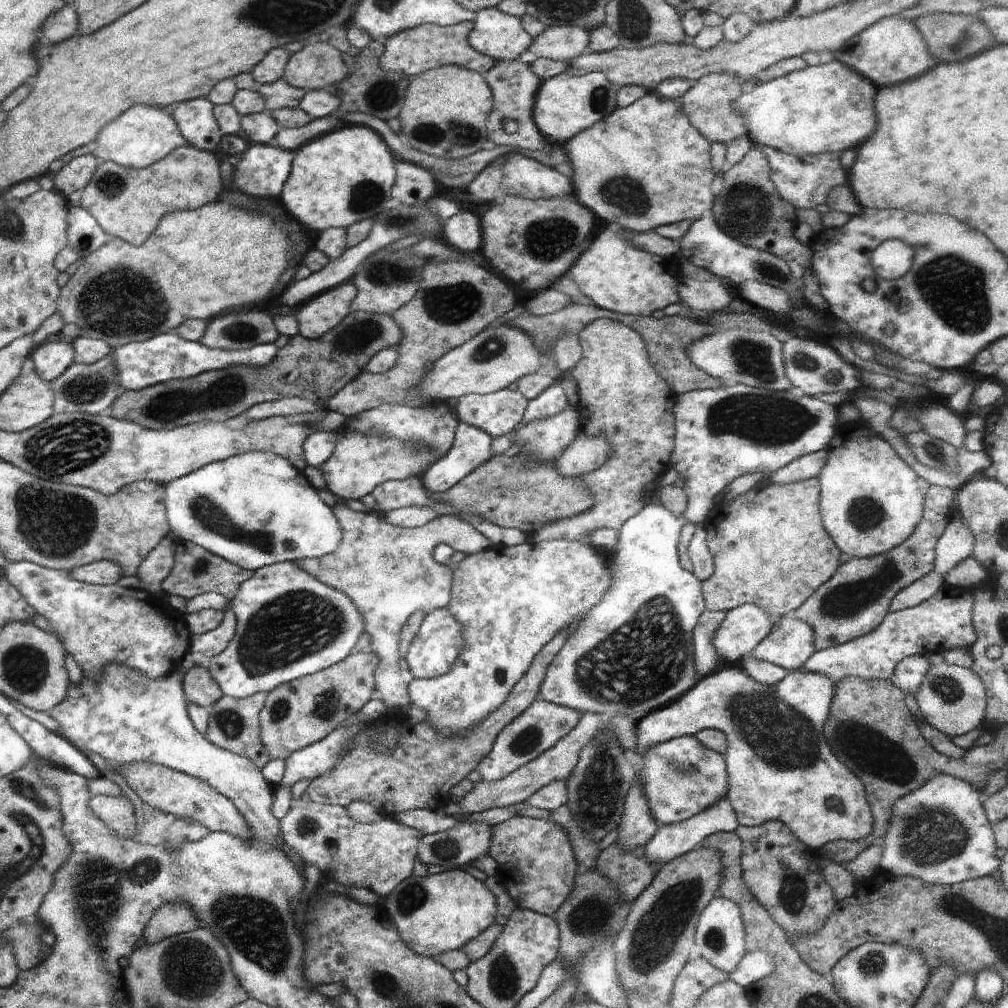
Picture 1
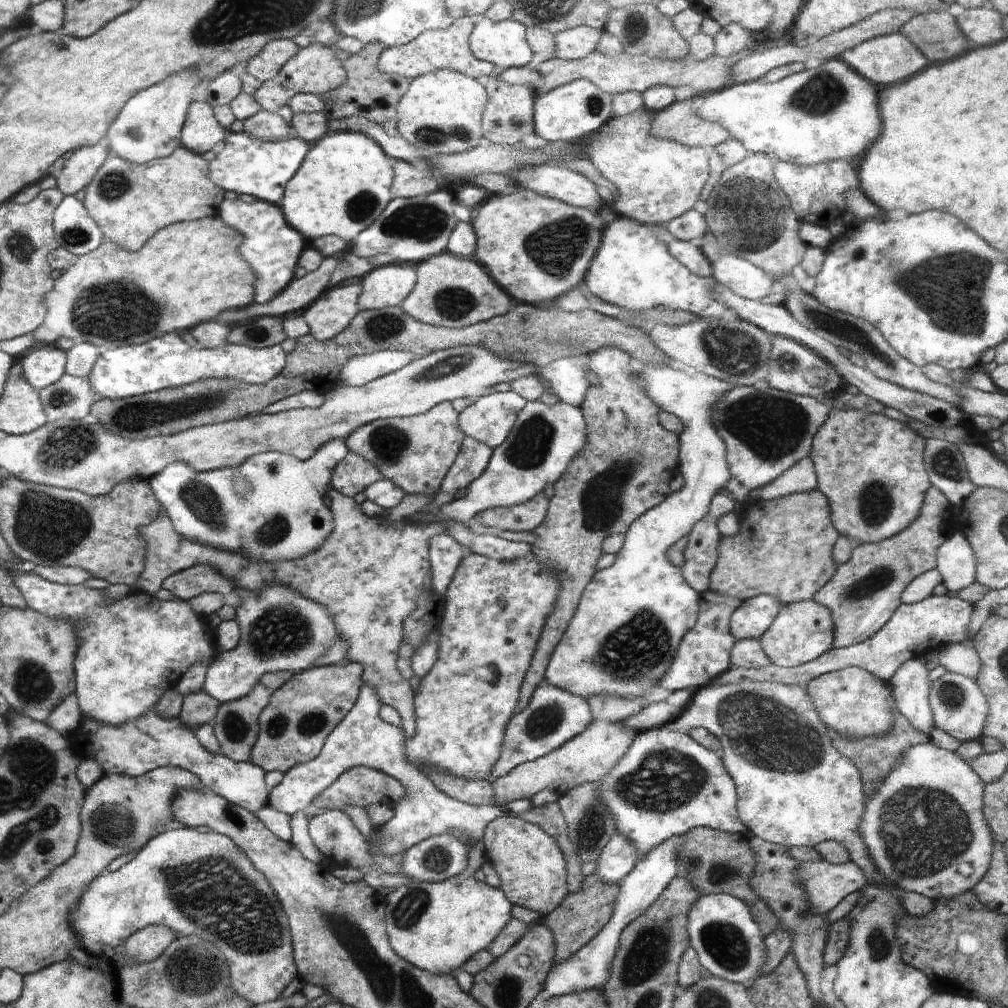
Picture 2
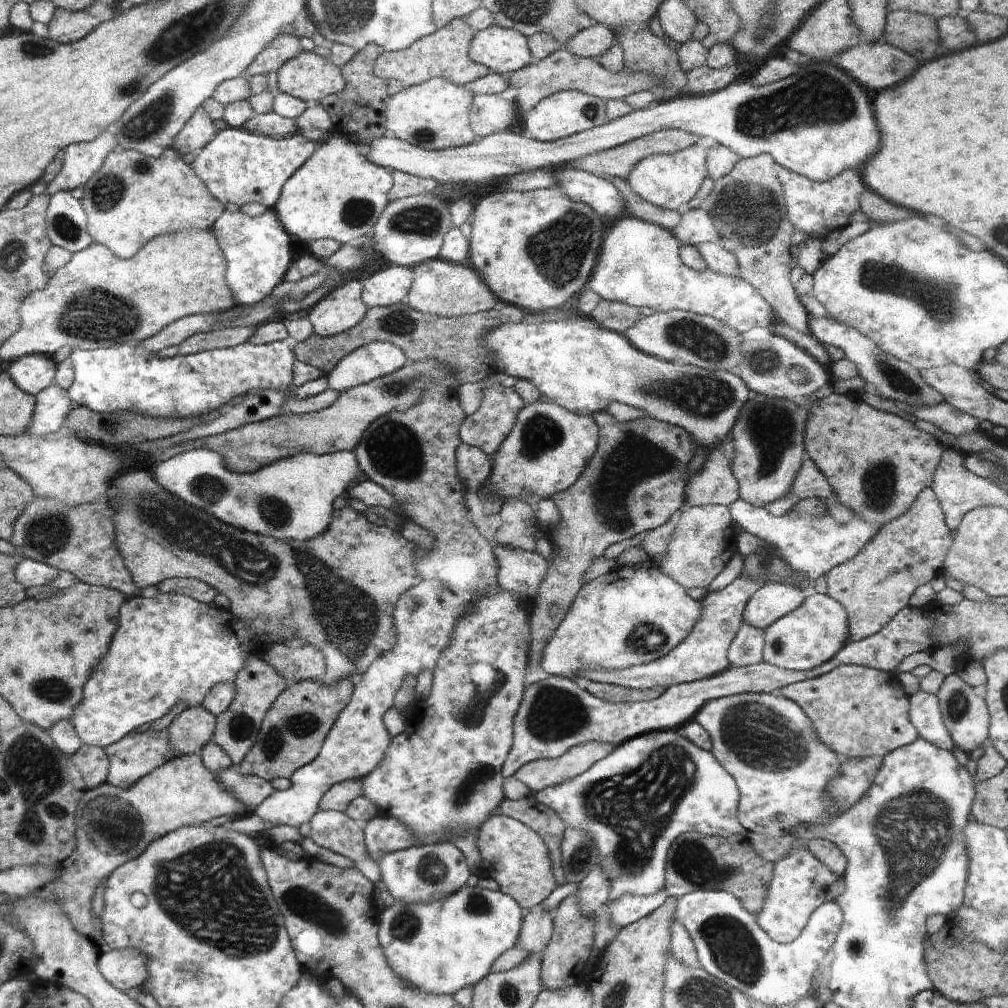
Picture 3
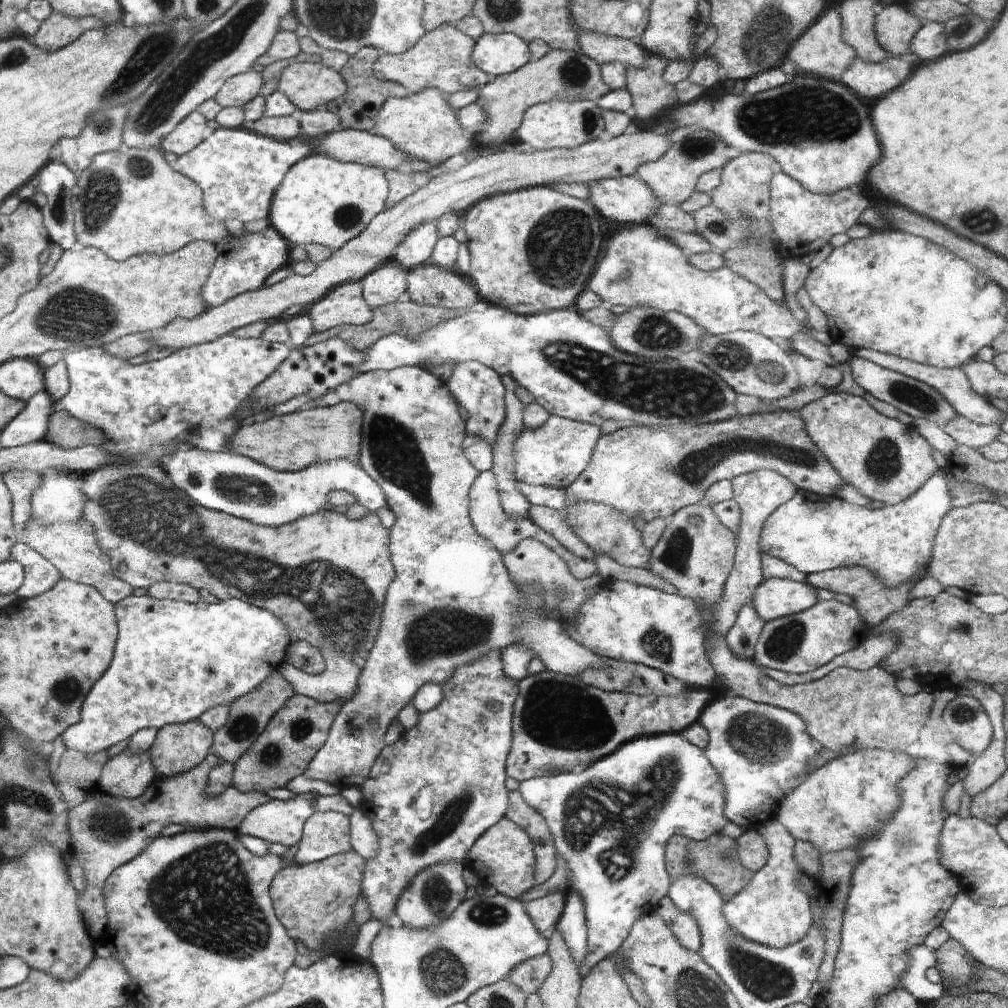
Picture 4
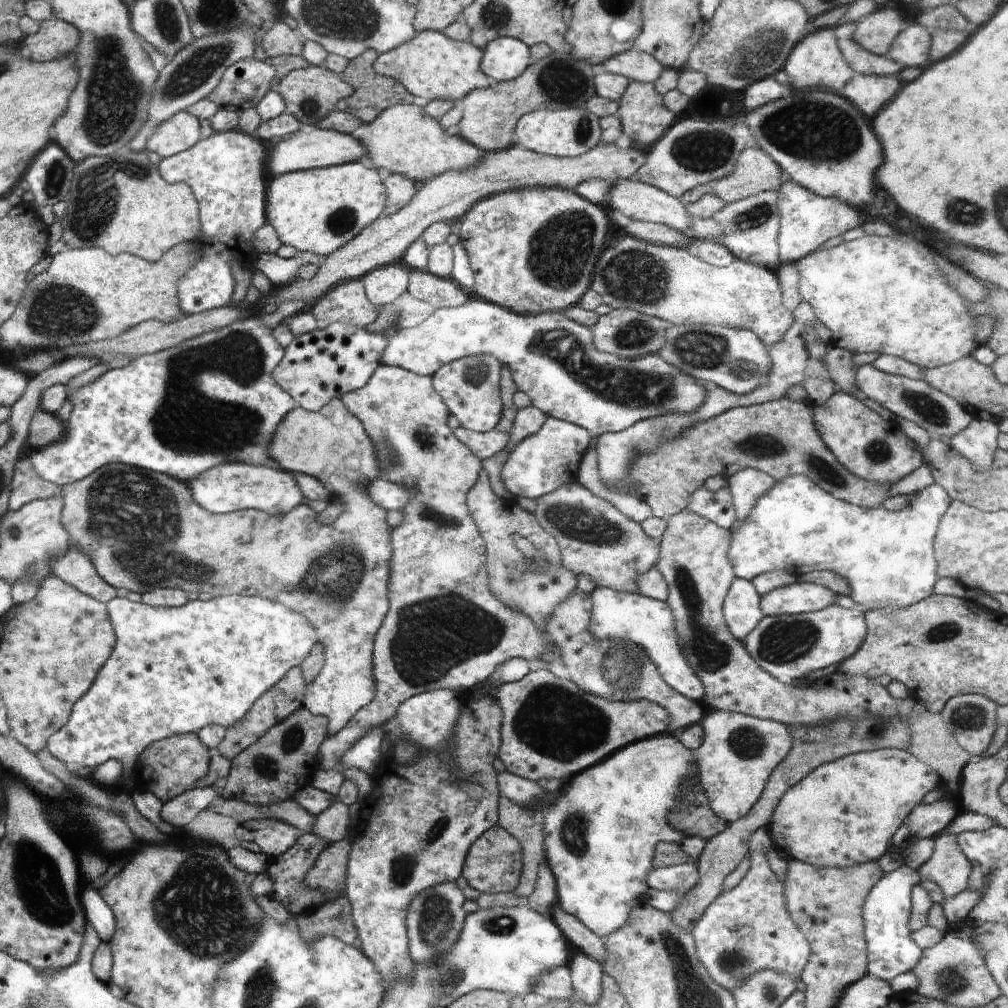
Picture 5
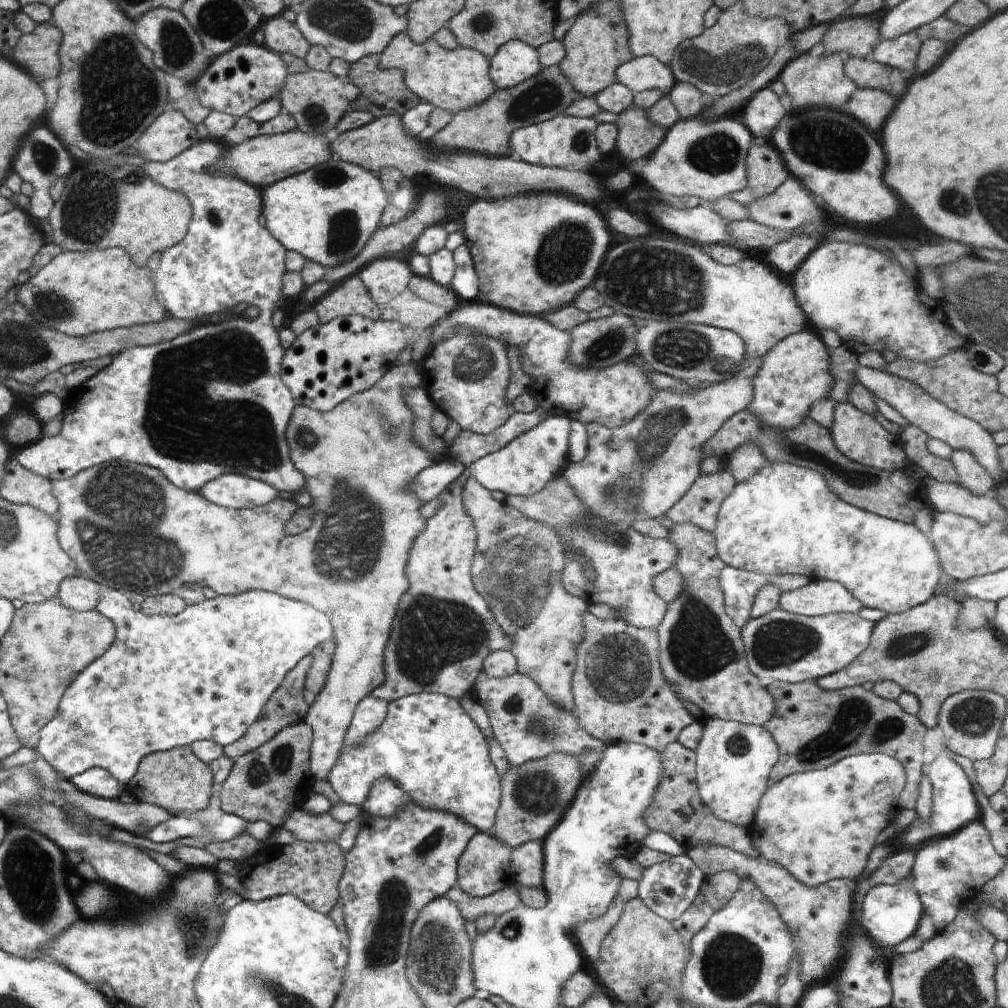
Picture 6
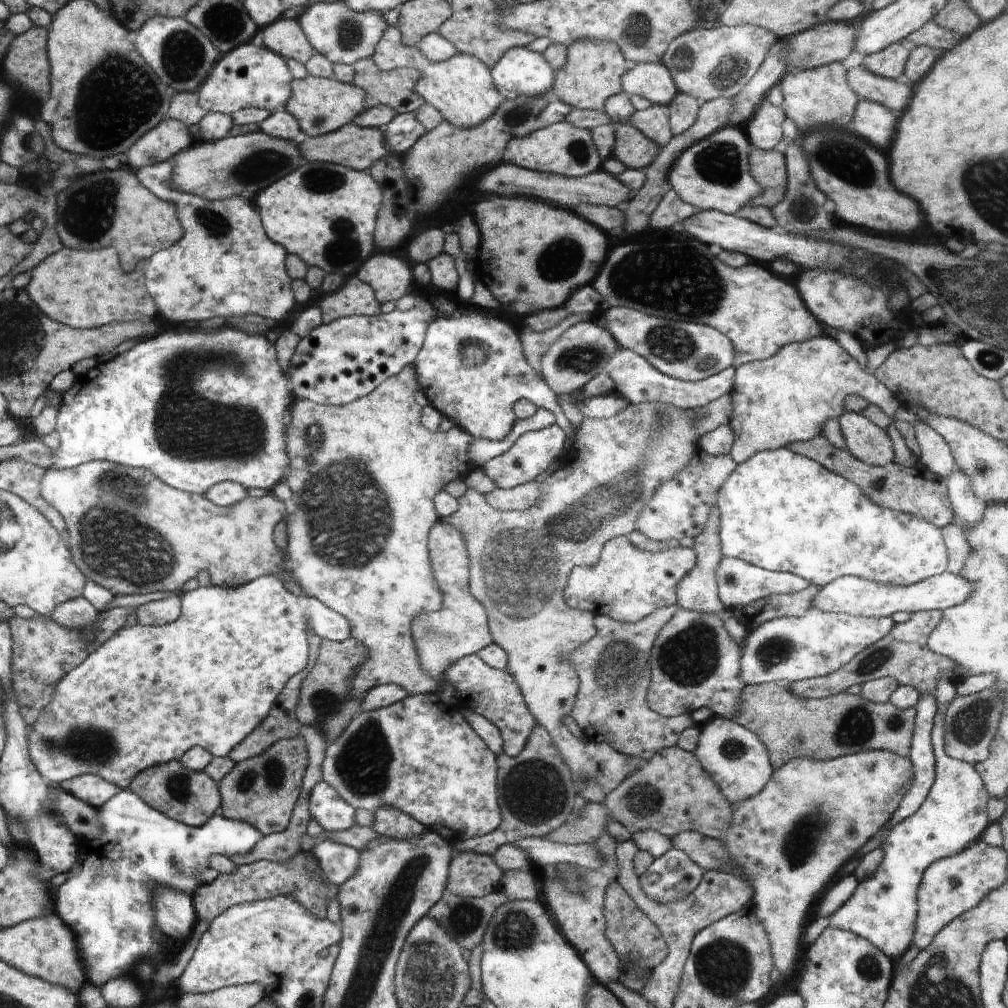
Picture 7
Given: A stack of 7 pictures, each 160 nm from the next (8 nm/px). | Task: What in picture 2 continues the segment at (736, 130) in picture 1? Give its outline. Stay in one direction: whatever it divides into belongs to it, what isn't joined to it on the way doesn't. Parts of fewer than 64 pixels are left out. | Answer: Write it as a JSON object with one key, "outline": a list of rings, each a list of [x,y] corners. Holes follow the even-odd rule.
{"outline":[[[685,99],[674,101],[668,108],[659,110],[654,116],[651,135],[658,136],[659,139],[676,141],[683,145],[707,149],[715,147],[730,138],[731,134],[724,127],[720,127],[718,123],[702,120],[698,115],[695,115],[691,108],[690,101]]]}

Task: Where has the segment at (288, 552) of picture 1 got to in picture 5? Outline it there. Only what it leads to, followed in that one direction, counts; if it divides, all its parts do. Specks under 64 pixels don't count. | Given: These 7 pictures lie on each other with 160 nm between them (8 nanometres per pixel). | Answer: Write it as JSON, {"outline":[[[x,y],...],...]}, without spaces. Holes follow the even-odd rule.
{"outline":[[[238,461],[220,463],[210,470],[202,471],[188,485],[194,500],[202,504],[202,508],[210,508],[210,512],[234,512],[252,508],[270,514],[286,514],[300,506],[304,497],[294,473]],[[380,476],[370,482],[368,494],[376,504],[386,510],[400,511],[412,500],[412,493],[405,485],[398,485]]]}

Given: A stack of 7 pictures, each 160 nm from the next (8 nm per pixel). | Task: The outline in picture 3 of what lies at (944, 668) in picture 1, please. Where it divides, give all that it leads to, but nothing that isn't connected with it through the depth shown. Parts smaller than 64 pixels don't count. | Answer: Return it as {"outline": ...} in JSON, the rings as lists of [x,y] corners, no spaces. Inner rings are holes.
{"outline":[[[952,673],[951,675],[945,675],[945,679],[935,695],[939,698],[939,707],[944,726],[950,733],[951,739],[954,741],[955,746],[961,748],[967,754],[970,754],[978,745],[987,744],[990,715],[981,690],[977,690],[973,686],[970,686],[956,673]]]}

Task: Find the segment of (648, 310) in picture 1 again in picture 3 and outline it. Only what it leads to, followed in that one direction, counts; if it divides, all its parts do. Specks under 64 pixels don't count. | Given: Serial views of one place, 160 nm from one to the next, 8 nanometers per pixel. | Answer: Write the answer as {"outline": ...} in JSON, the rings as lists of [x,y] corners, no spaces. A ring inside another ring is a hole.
{"outline":[[[636,217],[618,218],[602,242],[598,264],[594,266],[587,286],[601,299],[610,301],[610,296],[612,300],[622,298],[624,304],[640,308],[648,306],[656,312],[672,311],[674,308],[690,310],[697,315],[721,320],[740,333],[755,326],[768,327],[774,320],[776,314],[756,288],[738,277],[721,275],[708,268],[697,271],[684,266],[680,262],[679,248],[680,241],[663,226]]]}

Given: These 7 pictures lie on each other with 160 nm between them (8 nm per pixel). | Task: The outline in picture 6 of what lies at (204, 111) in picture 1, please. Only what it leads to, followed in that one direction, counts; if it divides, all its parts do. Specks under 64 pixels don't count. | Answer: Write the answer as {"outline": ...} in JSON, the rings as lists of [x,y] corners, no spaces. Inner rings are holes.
{"outline":[[[173,109],[163,113],[137,140],[138,155],[149,161],[166,162],[199,143],[193,121]]]}

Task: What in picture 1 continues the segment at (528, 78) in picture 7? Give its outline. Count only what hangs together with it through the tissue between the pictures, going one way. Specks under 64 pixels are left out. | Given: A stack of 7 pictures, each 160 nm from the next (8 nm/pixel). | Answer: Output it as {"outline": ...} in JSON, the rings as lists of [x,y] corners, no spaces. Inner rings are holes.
{"outline":[[[498,7],[479,10],[474,28],[468,35],[472,48],[495,61],[518,59],[532,44],[533,38],[522,26],[521,19],[503,13]]]}

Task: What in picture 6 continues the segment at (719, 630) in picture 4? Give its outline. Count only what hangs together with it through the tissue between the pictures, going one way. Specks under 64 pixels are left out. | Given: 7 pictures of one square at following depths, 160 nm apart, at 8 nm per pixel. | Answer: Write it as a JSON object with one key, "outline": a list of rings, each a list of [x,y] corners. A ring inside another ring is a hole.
{"outline":[[[749,443],[738,447],[738,450],[730,457],[728,466],[735,482],[743,483],[750,480],[766,463],[767,460],[759,447]]]}

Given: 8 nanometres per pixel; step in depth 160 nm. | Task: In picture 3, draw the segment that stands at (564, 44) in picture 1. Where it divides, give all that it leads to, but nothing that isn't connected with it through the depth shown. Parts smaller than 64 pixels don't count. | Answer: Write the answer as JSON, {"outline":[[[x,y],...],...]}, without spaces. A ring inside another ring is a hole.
{"outline":[[[594,23],[588,28],[579,30],[571,36],[564,49],[579,57],[597,58],[618,43],[614,30],[600,23]]]}

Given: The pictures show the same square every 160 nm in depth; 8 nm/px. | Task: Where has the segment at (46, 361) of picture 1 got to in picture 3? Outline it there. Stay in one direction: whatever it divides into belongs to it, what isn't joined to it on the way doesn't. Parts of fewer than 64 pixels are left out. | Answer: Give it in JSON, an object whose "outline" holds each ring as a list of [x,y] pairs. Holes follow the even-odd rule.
{"outline":[[[26,355],[12,360],[6,371],[12,380],[27,393],[37,396],[54,384],[57,362],[47,355]]]}

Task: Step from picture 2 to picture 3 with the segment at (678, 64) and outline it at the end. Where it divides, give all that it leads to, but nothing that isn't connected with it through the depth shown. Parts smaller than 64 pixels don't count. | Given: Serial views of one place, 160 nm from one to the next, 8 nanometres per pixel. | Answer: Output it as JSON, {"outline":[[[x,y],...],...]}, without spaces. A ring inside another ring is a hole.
{"outline":[[[560,47],[542,60],[533,60],[524,68],[511,72],[506,78],[508,79],[509,87],[514,87],[517,90],[514,102],[517,104],[517,109],[521,116],[524,116],[525,112],[534,108],[534,105],[538,104],[543,98],[560,91],[580,91],[605,102],[609,100],[622,101],[624,97],[638,91],[648,91],[651,85],[655,84],[655,80],[651,79],[650,75],[628,73],[626,68],[622,73],[611,73],[595,58],[576,56],[574,53],[564,49],[564,47]]]}

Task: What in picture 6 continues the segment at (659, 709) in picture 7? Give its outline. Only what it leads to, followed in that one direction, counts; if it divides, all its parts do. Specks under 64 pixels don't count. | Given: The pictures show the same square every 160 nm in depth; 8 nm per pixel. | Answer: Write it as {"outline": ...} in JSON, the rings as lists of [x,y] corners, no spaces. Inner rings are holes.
{"outline":[[[678,523],[672,527],[667,538],[678,549],[673,567],[683,578],[683,589],[671,603],[667,603],[664,618],[655,629],[659,636],[659,661],[663,675],[668,684],[676,688],[680,700],[688,699],[710,718],[762,727],[775,715],[777,704],[766,690],[766,686],[748,668],[741,629],[734,624],[724,609],[725,596],[719,576],[725,564],[718,556],[714,533],[692,523]]]}

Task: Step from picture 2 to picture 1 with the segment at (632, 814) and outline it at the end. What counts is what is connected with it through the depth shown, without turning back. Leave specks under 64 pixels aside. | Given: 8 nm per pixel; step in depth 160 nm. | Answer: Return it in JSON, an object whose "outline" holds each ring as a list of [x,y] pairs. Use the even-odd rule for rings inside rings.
{"outline":[[[691,736],[678,737],[647,749],[636,772],[636,779],[643,780],[643,791],[659,826],[681,823],[704,811],[717,803],[718,799],[726,797],[729,787],[725,755],[704,746]]]}

